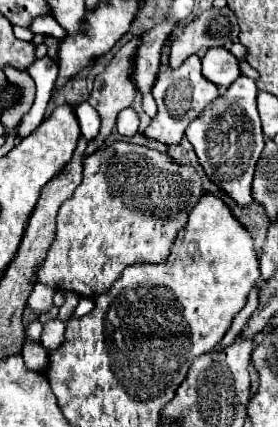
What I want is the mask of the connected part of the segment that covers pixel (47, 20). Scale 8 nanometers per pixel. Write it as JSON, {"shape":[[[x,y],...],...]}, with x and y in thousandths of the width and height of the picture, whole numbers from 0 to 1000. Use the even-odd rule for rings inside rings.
{"shape":[[[173,37],[129,42],[122,54],[108,61],[108,70],[122,77],[122,82],[147,77],[212,91],[223,91],[223,87],[237,82],[237,68],[216,68],[216,59],[209,59],[205,49]]]}

